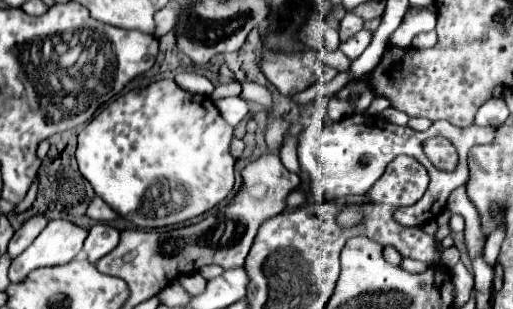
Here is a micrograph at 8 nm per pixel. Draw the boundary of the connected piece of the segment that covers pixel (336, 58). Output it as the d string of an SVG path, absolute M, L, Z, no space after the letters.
M321 47L317 51L317 57L323 61L323 63L331 63L331 67L335 67L337 71L347 71L349 65L351 65L351 59L347 55L343 55L339 49L337 51L327 51L325 47Z

